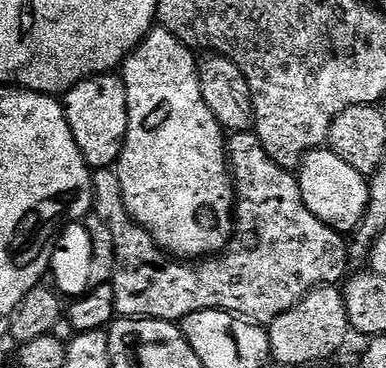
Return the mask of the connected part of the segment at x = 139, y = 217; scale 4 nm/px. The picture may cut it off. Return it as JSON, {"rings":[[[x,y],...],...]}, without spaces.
{"rings":[[[153,27],[148,36],[141,41],[140,46],[133,51],[131,57],[124,60],[122,66],[122,80],[126,87],[126,103],[128,104],[128,130],[122,147],[122,155],[114,166],[116,180],[120,187],[120,200],[124,202],[129,215],[155,239],[156,244],[176,259],[204,259],[209,255],[219,254],[227,249],[234,232],[234,182],[226,152],[226,133],[220,128],[218,119],[214,119],[214,111],[210,111],[210,107],[206,107],[202,99],[202,87],[198,83],[196,74],[197,64],[197,54],[188,46],[183,45],[169,29]]]}

